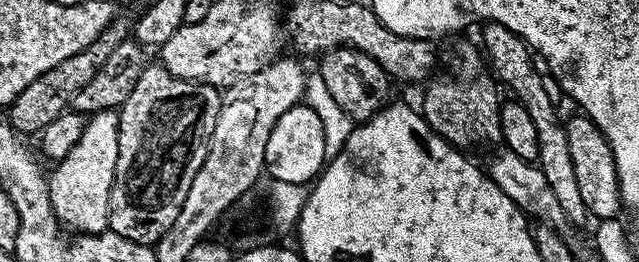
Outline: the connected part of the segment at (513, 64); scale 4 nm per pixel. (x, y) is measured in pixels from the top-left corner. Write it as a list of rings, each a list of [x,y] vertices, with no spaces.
[[[488,21],[483,24],[483,27],[482,51],[490,64],[490,70],[505,88],[508,86],[516,94],[513,95],[515,102],[521,103],[526,109],[526,113],[530,113],[534,126],[538,128],[538,166],[542,169],[546,181],[550,181],[550,189],[554,189],[554,197],[558,197],[558,205],[562,205],[562,211],[566,213],[569,224],[573,228],[580,227],[584,222],[589,222],[590,216],[585,202],[582,201],[578,181],[574,177],[574,161],[570,161],[570,145],[566,141],[566,126],[562,119],[560,123],[560,115],[556,112],[557,100],[552,99],[550,93],[546,93],[544,75],[533,52],[524,42],[524,38],[514,34],[510,29],[506,29],[506,25]]]

